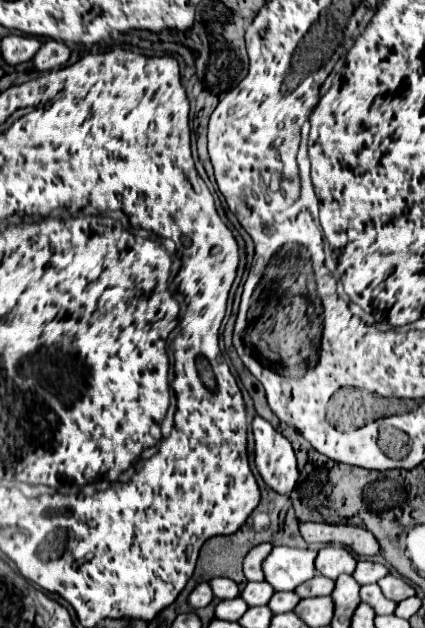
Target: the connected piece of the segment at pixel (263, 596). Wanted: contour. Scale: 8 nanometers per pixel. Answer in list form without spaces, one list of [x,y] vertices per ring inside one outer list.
[[[248,582],[244,586],[244,590],[240,592],[240,598],[248,606],[264,606],[264,604],[268,604],[272,592],[274,590],[272,590],[272,586],[268,582]]]

